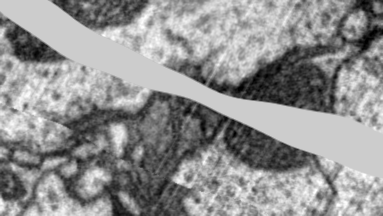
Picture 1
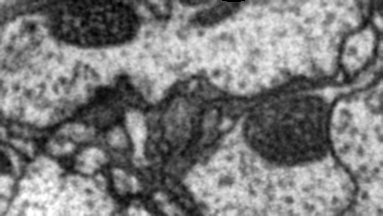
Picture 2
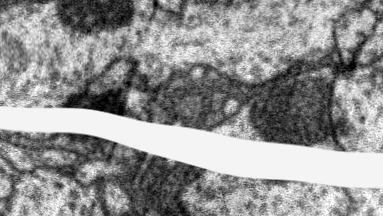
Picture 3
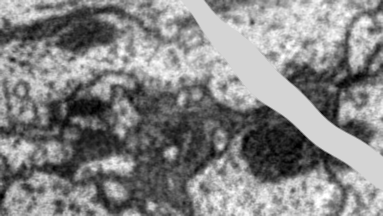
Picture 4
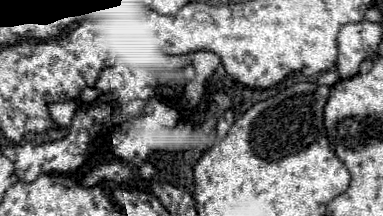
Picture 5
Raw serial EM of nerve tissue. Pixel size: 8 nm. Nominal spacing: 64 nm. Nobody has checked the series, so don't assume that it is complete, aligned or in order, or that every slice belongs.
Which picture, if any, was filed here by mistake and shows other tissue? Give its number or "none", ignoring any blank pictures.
none

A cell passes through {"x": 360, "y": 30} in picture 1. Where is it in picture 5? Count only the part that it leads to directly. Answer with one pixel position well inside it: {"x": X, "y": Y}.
{"x": 359, "y": 40}

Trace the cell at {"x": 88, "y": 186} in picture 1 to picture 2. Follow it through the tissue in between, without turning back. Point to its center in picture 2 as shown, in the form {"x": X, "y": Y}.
{"x": 93, "y": 158}

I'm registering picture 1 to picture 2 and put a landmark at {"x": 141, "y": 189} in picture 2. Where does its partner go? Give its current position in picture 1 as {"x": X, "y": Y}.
{"x": 141, "y": 215}

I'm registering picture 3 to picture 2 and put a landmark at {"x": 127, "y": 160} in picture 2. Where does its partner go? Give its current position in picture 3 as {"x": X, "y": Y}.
{"x": 124, "y": 172}

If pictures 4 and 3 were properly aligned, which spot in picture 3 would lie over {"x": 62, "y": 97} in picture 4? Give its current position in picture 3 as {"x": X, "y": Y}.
{"x": 67, "y": 91}

